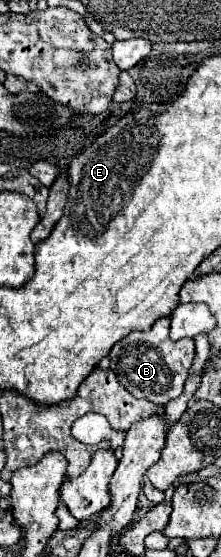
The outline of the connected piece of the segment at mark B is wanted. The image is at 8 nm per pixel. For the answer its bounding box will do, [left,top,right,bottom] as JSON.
[109,327,195,407]

